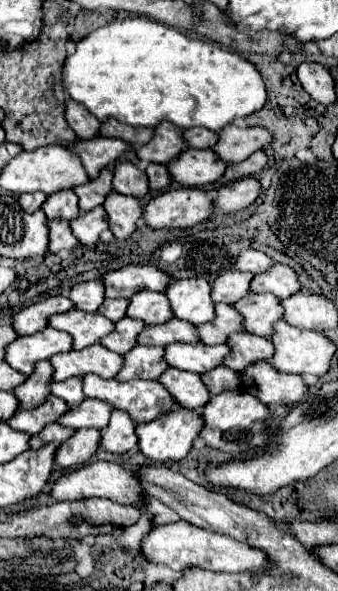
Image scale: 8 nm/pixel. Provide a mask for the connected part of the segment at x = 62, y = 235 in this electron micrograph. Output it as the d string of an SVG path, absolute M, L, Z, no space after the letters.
M52 219L46 223L48 231L50 231L50 243L48 243L48 249L52 253L58 253L62 249L72 249L78 245L78 239L72 235L70 231L70 225L68 221L62 221L62 219Z

